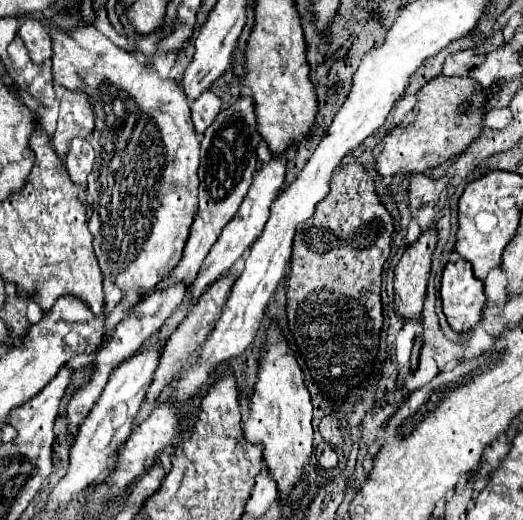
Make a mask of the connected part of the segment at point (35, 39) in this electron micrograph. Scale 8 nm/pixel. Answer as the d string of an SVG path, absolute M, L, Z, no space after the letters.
M27 18L21 26L19 26L19 36L23 38L29 56L33 58L33 62L41 64L45 60L51 58L53 50L51 50L51 38L49 32L45 30L45 26L39 20L31 20Z

